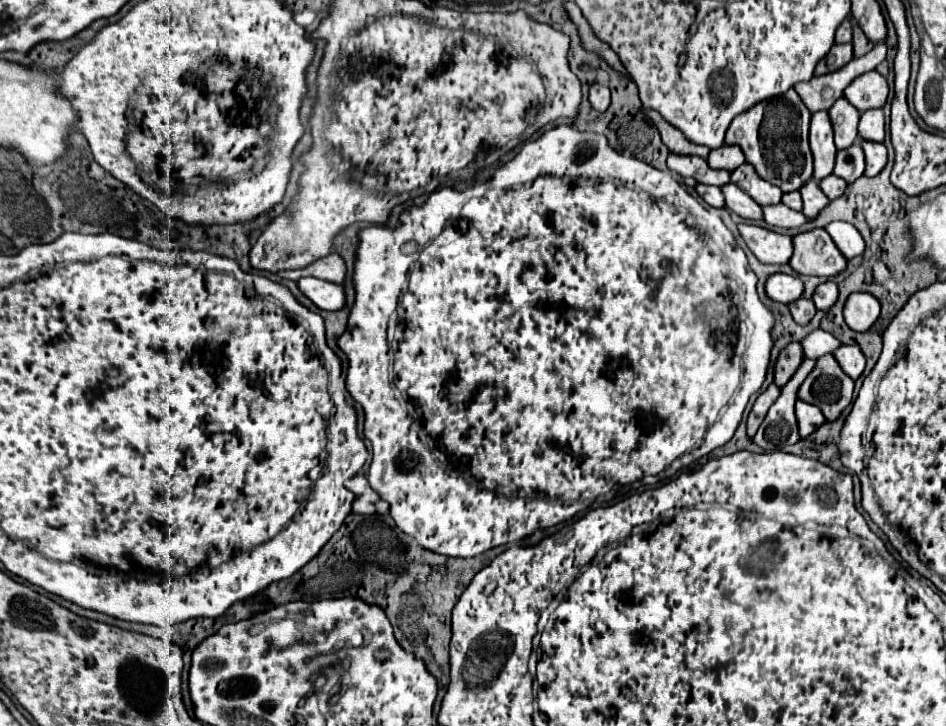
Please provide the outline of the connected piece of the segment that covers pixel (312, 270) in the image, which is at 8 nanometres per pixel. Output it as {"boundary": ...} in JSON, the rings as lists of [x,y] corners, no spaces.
{"boundary":[[[331,253],[327,257],[317,259],[309,267],[303,267],[303,269],[297,269],[297,271],[281,271],[279,277],[299,281],[301,277],[311,275],[311,277],[319,277],[319,279],[325,279],[325,281],[331,281],[331,283],[343,283],[345,273],[347,273],[347,267],[345,267],[343,257],[339,253]]]}

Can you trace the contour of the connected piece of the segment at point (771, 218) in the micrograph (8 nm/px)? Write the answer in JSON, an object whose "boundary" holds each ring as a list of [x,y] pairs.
{"boundary":[[[785,203],[763,205],[761,209],[763,209],[763,219],[765,219],[769,225],[775,225],[775,227],[791,229],[791,227],[799,227],[801,223],[807,221],[807,217],[805,217],[801,211],[789,209]]]}

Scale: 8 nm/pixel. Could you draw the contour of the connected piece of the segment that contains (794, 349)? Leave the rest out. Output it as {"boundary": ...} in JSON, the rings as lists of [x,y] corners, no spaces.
{"boundary":[[[789,343],[777,357],[775,363],[775,385],[781,387],[785,385],[791,375],[795,373],[795,369],[799,367],[799,363],[803,361],[803,349],[799,343]]]}

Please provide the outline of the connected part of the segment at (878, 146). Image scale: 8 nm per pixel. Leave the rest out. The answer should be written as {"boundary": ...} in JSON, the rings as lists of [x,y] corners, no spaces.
{"boundary":[[[861,141],[861,147],[863,147],[865,159],[867,159],[865,175],[875,177],[887,163],[887,149],[883,143],[877,143],[877,141]]]}

